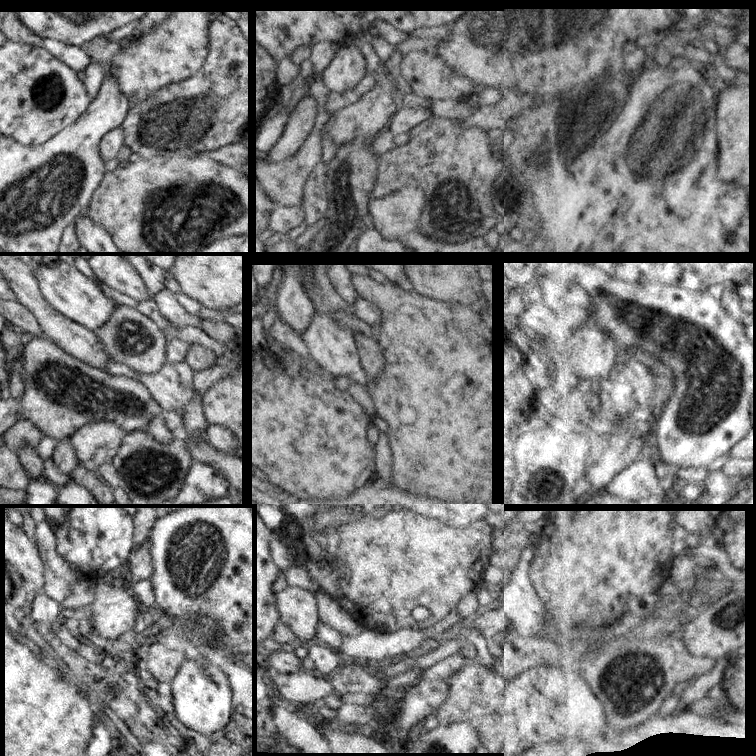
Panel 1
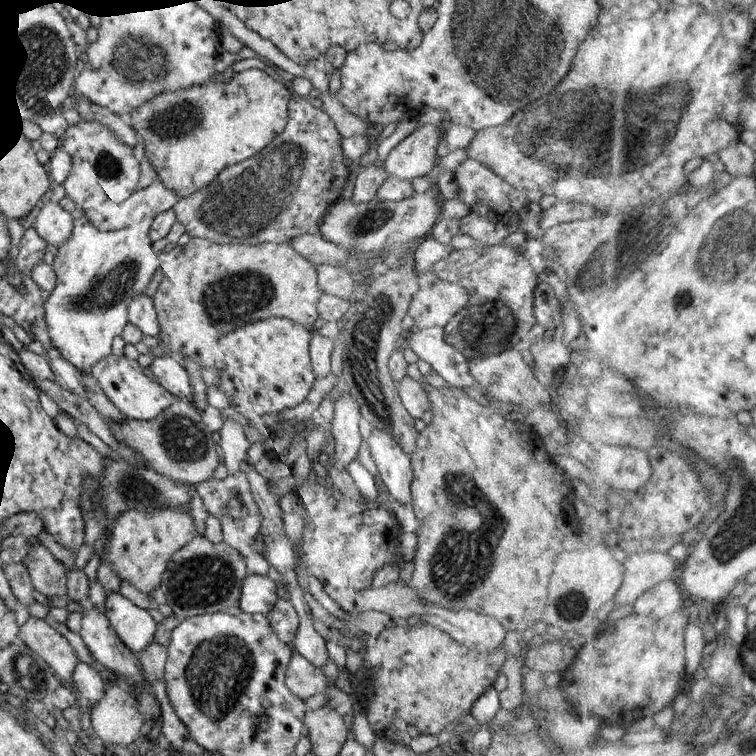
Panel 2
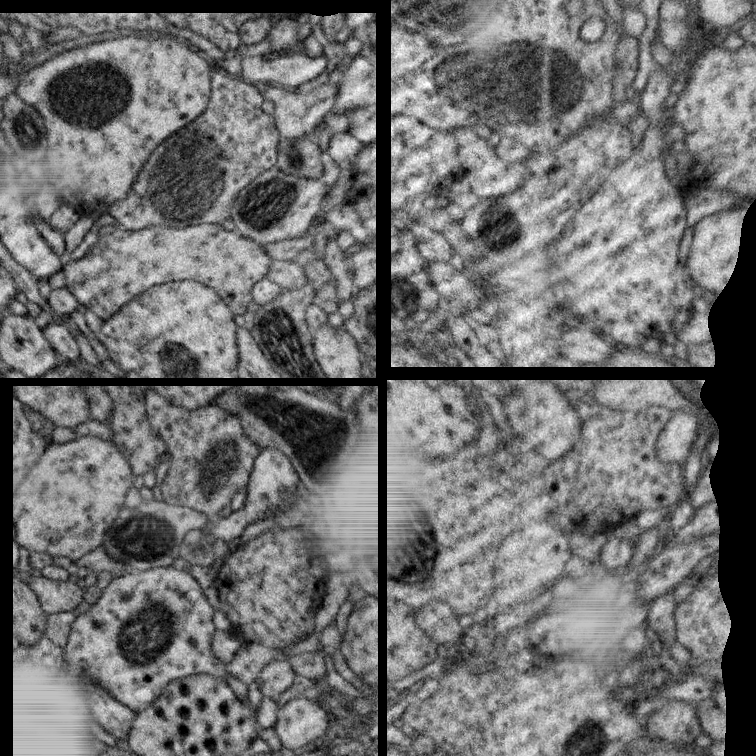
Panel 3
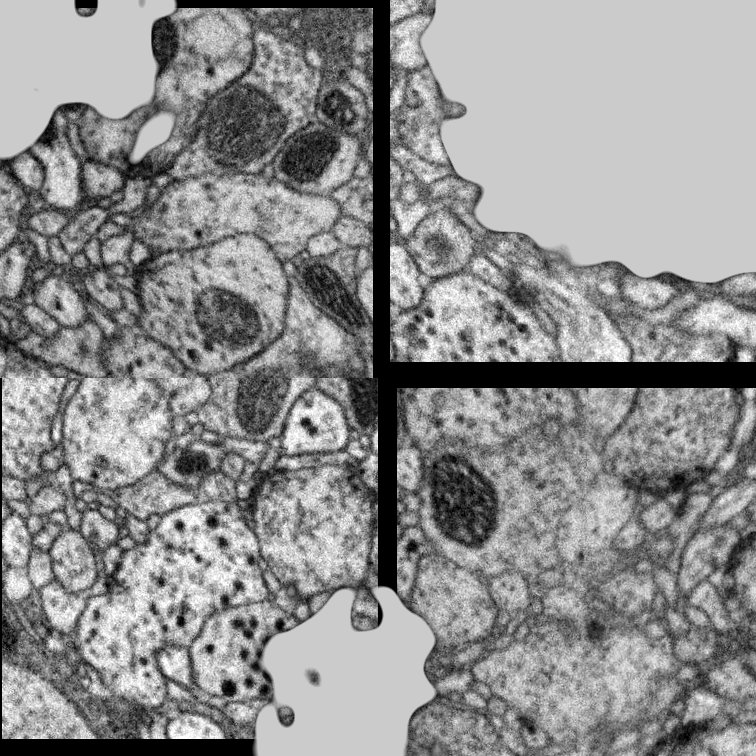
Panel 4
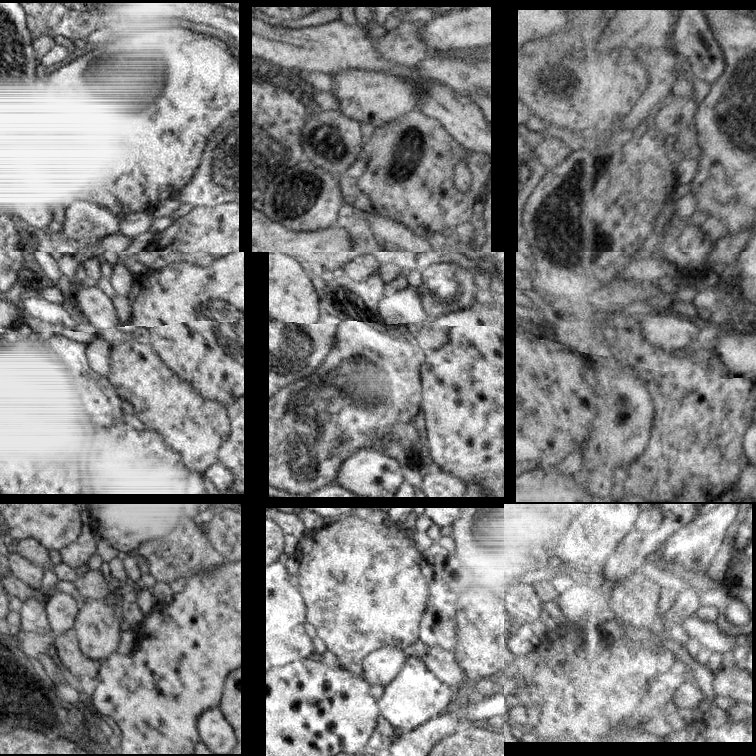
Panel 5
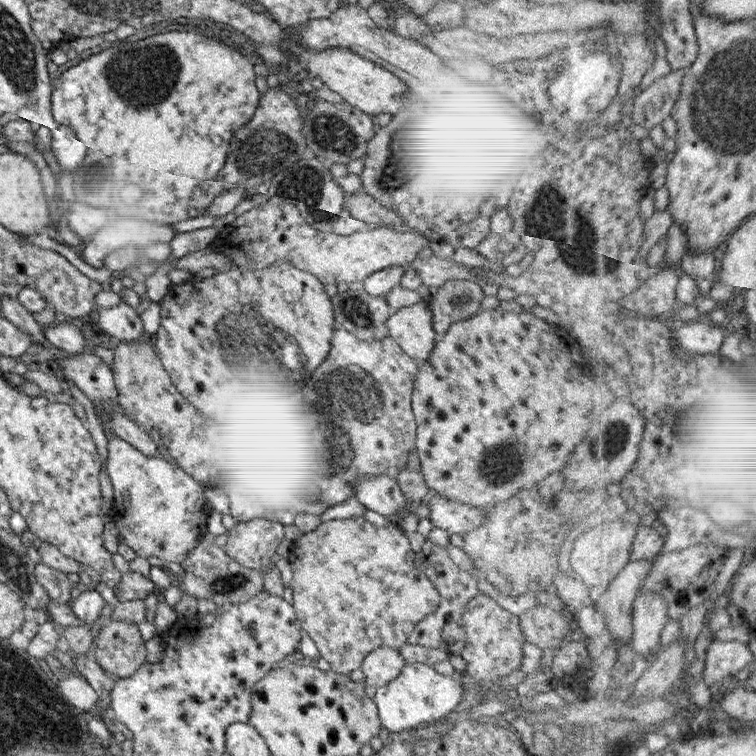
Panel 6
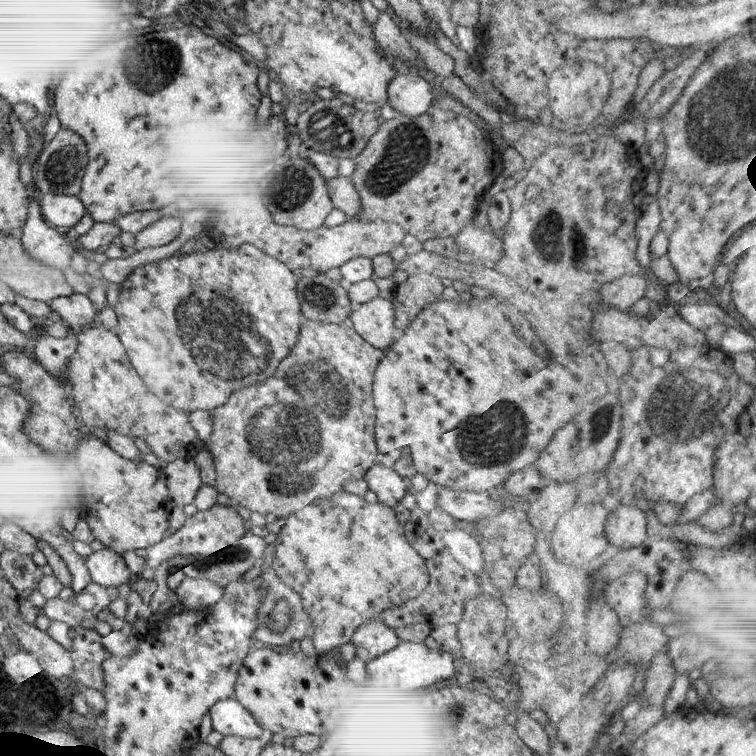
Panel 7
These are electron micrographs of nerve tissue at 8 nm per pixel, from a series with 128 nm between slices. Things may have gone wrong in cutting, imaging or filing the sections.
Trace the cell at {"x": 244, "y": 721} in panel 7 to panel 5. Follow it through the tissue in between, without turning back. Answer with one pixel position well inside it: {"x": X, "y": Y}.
{"x": 218, "y": 735}

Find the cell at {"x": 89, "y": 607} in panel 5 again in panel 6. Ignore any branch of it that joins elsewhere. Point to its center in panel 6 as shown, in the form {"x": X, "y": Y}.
{"x": 119, "y": 653}

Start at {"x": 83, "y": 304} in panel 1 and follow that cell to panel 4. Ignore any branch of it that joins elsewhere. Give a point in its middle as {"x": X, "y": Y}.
{"x": 57, "y": 297}

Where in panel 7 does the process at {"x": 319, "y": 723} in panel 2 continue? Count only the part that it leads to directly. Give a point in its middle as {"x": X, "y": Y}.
{"x": 370, "y": 640}

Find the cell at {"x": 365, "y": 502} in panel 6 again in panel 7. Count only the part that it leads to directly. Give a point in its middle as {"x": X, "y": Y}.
{"x": 387, "y": 487}

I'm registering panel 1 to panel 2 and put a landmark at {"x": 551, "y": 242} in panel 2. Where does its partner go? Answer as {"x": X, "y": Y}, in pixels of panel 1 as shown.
{"x": 503, "y": 136}

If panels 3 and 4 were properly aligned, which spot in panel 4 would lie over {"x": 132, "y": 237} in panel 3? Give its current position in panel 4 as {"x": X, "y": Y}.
{"x": 176, "y": 186}

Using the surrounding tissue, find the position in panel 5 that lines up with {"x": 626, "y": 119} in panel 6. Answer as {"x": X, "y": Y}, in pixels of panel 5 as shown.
{"x": 644, "y": 132}

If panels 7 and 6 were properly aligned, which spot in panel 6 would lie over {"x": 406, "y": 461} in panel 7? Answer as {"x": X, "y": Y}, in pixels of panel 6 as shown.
{"x": 422, "y": 486}

